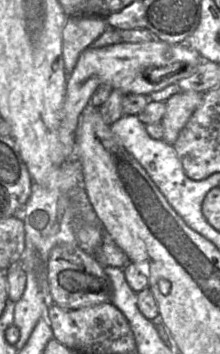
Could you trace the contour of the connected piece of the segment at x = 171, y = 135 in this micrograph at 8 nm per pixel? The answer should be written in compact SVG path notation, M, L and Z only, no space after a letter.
M194 91L180 92L166 101L166 112L161 120L164 142L173 146L194 111L202 104L203 95Z

